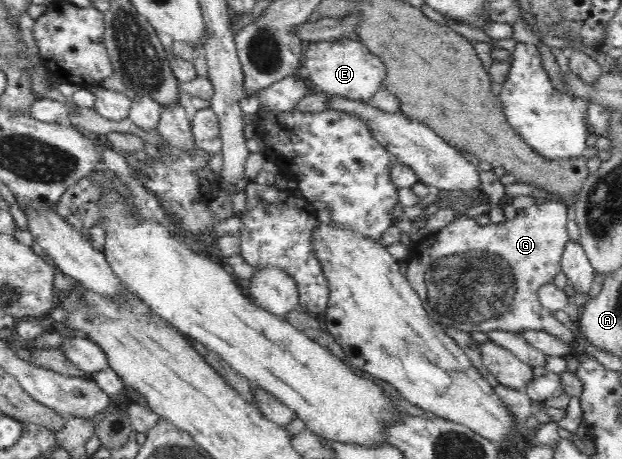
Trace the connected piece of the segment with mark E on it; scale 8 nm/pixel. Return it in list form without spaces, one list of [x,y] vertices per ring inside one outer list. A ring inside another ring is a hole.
[[[342,38],[333,41],[309,42],[302,62],[306,76],[319,90],[350,100],[367,102],[383,88],[387,70],[384,61],[372,54],[362,41]]]

